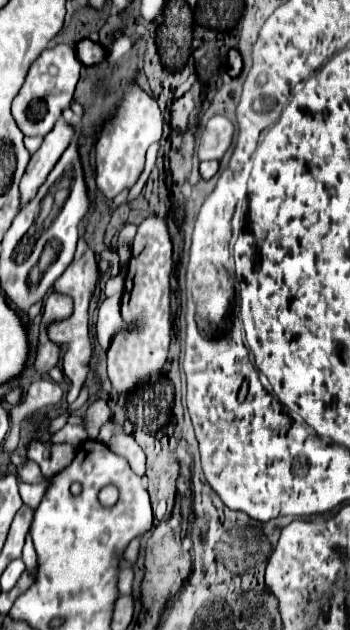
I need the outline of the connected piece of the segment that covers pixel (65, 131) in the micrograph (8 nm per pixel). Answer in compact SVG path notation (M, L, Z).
M60 118L56 126L46 134L42 146L30 156L28 170L20 180L20 210L36 196L36 190L46 182L48 174L52 172L52 166L60 160L62 152L68 148L72 136L74 136L72 126Z

